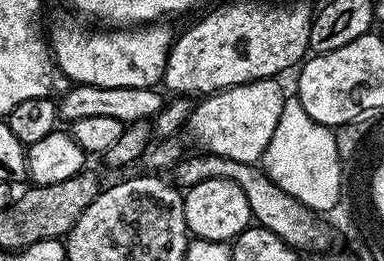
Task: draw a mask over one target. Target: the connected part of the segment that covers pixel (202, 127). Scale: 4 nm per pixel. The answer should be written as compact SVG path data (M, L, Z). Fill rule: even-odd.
M264 78L250 84L233 85L199 101L193 106L186 124L191 135L205 150L222 158L257 164L273 138L287 98L275 78Z

